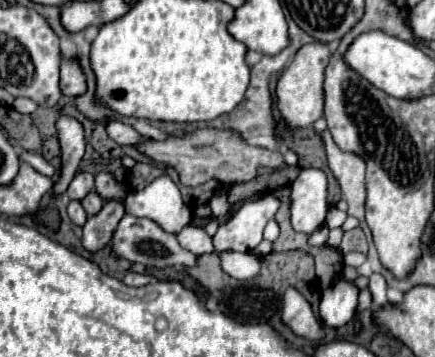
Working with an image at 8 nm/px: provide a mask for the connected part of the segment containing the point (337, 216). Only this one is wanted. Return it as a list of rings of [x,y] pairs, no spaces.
[[[331,207],[327,213],[327,227],[341,227],[347,219],[347,213],[339,211],[337,207]]]

